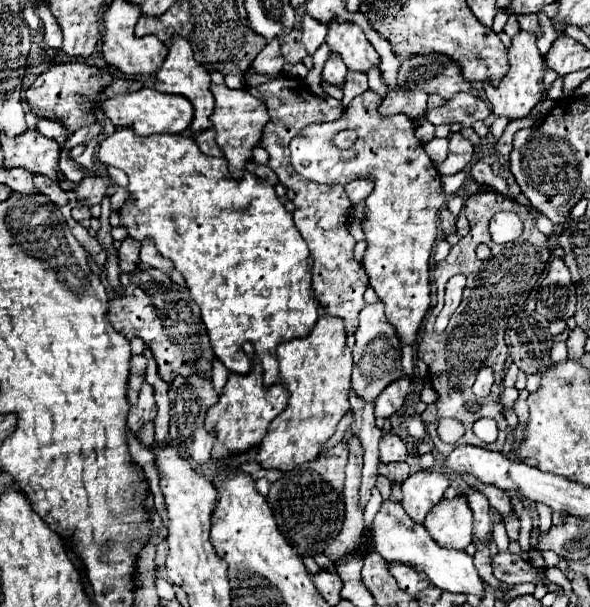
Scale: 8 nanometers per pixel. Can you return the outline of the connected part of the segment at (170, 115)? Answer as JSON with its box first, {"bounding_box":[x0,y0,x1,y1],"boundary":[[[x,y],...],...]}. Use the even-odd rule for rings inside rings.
{"bounding_box":[101,89,195,135],"boundary":[[[139,89],[117,95],[101,103],[105,115],[113,121],[115,127],[131,127],[137,135],[153,135],[153,133],[185,133],[191,127],[191,119],[195,109],[191,101],[183,99],[183,95],[163,95],[155,89]]]}

